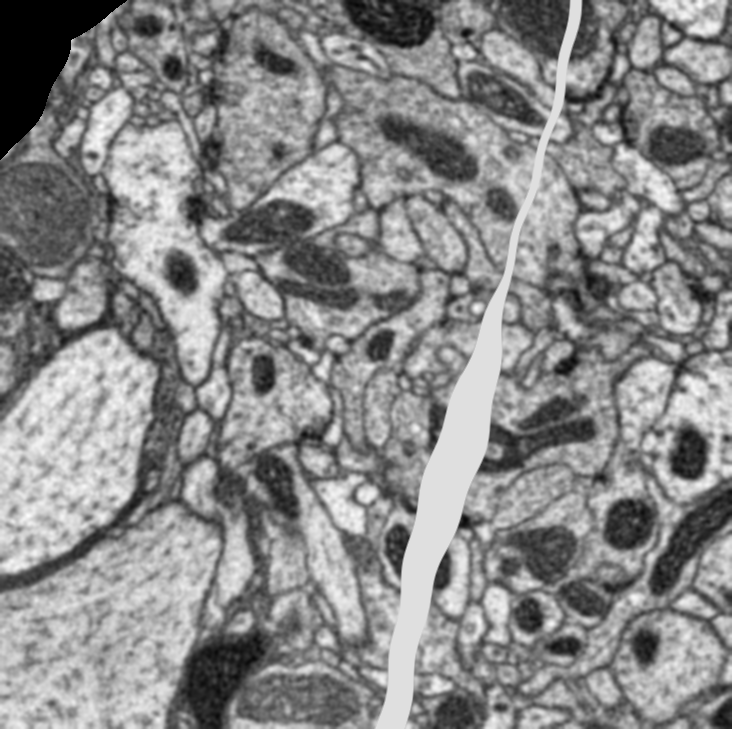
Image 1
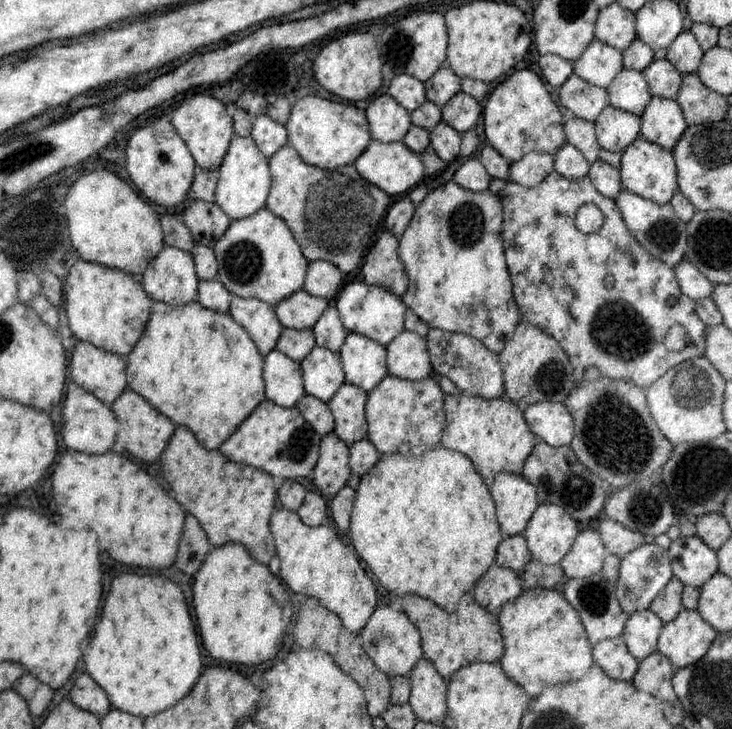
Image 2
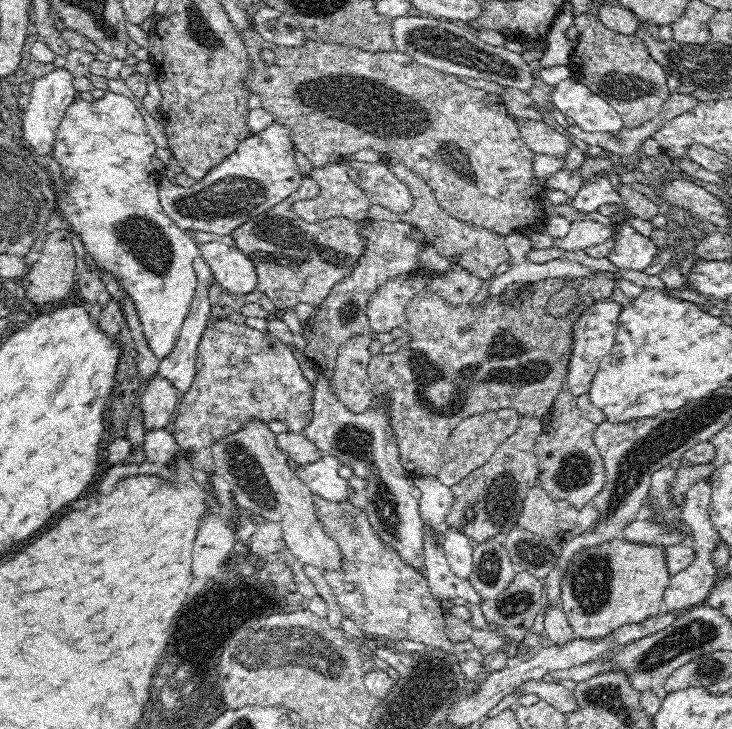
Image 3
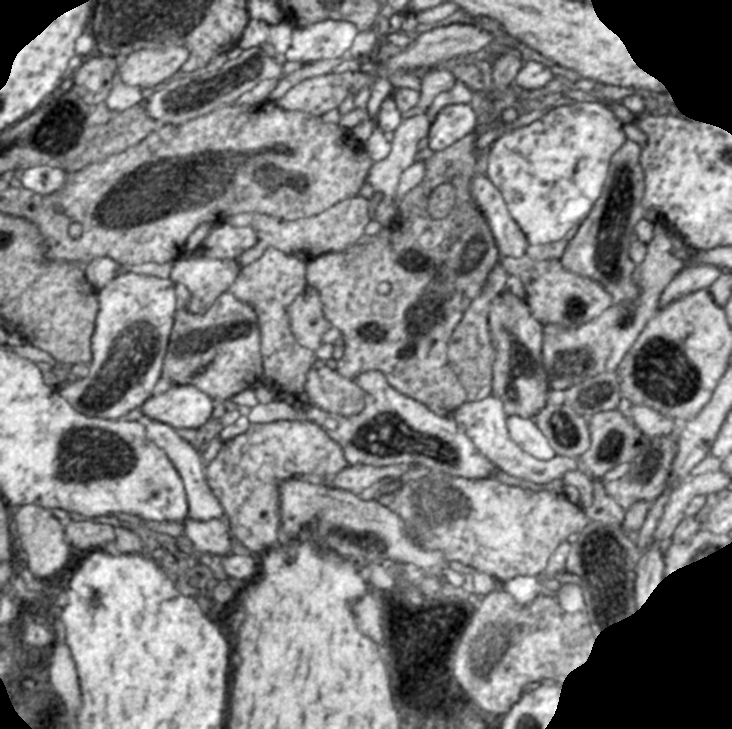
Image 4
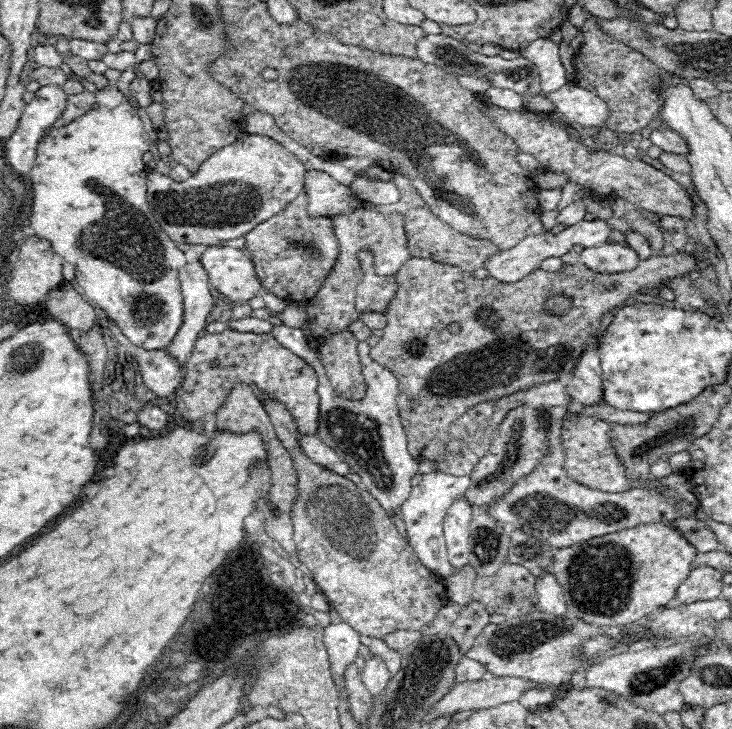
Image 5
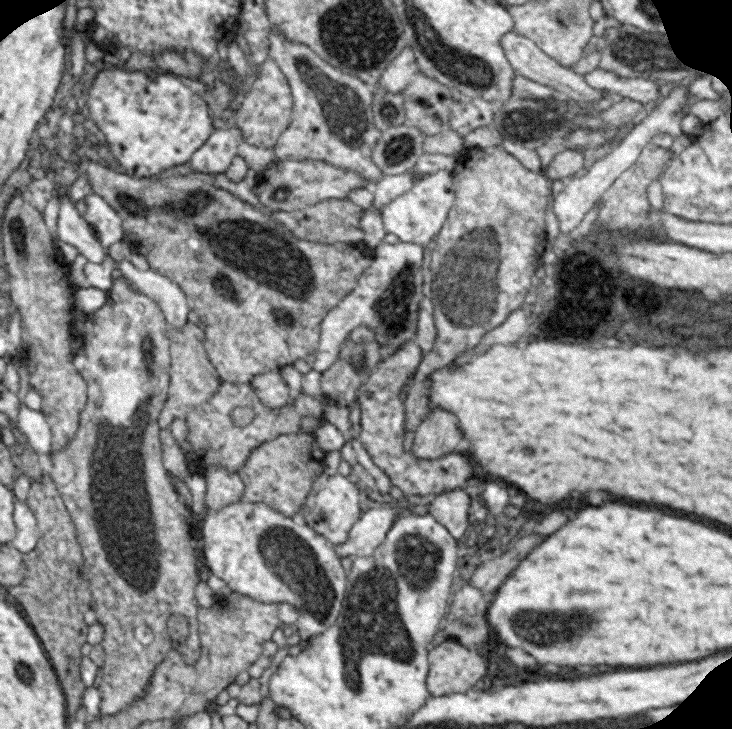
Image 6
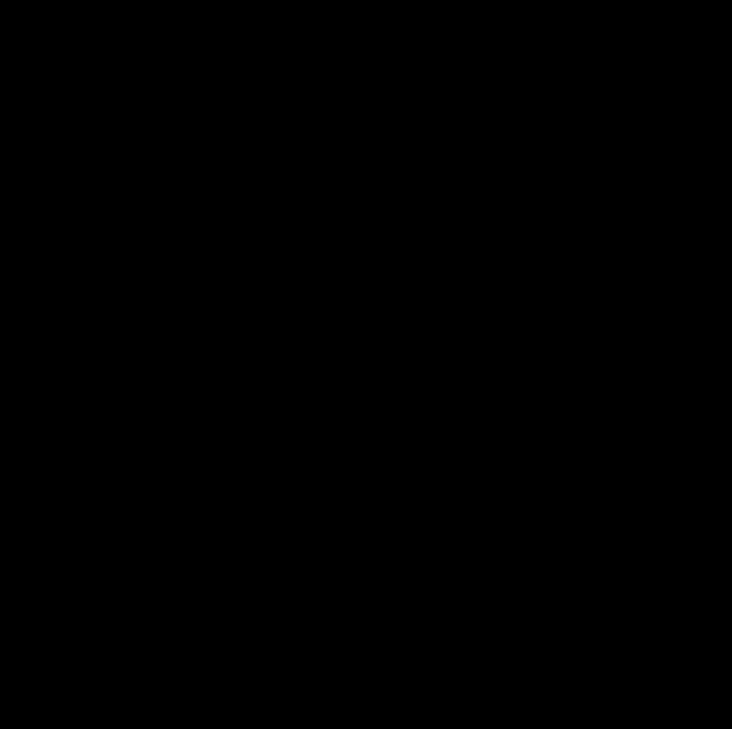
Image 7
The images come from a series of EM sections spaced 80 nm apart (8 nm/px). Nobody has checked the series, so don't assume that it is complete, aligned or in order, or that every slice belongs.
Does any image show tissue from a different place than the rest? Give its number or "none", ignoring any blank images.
2

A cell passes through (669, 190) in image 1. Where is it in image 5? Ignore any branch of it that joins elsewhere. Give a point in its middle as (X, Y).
(581, 107)

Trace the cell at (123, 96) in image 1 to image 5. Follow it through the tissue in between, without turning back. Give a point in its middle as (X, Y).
(50, 101)

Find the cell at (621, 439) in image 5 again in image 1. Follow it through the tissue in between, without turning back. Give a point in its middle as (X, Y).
(687, 531)

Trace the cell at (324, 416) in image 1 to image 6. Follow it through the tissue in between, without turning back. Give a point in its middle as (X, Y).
(382, 419)

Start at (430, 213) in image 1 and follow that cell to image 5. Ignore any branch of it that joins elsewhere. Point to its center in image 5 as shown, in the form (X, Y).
(368, 190)

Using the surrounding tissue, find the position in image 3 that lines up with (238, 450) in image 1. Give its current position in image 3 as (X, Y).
(200, 438)

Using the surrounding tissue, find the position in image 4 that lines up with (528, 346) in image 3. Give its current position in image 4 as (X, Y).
(443, 251)

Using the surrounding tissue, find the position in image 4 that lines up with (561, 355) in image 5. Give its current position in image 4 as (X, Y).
(480, 235)

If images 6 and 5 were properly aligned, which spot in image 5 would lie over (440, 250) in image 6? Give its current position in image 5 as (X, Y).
(380, 511)

